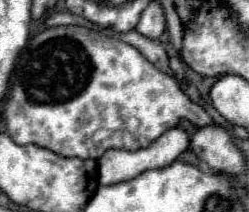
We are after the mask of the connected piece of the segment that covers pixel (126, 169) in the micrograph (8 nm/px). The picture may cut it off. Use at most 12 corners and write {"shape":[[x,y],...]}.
{"shape":[[172,128],[140,150],[108,150],[98,160],[100,184],[132,180],[172,164],[188,136]]}

